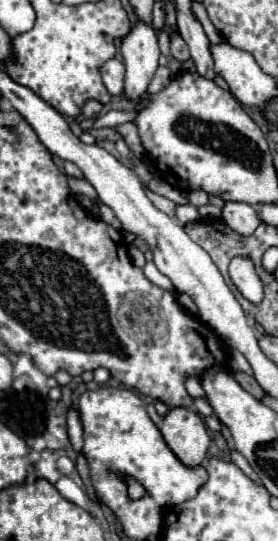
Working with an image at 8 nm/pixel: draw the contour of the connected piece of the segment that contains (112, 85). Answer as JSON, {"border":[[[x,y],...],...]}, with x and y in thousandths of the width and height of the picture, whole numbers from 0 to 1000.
{"border":[[[392,109],[371,124],[363,124],[363,139],[371,139],[371,153],[392,168],[392,176],[435,176],[442,172],[442,142],[450,142],[450,124],[428,109]]]}

